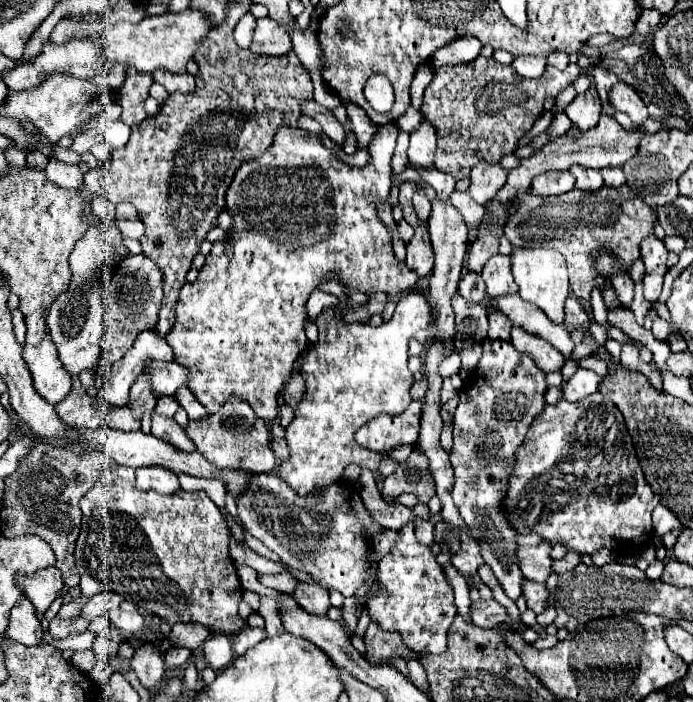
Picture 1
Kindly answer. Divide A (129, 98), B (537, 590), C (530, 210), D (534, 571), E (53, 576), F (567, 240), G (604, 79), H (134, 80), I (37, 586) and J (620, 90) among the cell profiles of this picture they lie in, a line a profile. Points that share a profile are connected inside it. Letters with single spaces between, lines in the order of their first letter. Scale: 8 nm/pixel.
A H
B
C F
D
E I
G
J

